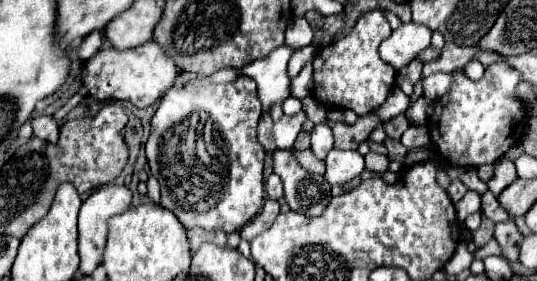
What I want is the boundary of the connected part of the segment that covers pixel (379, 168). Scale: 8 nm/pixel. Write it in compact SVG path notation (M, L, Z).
M367 153L365 155L365 169L367 171L385 173L387 167L389 167L389 159L385 155L377 155L377 153Z

